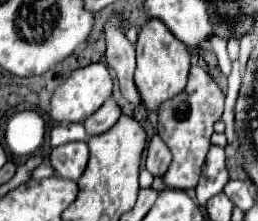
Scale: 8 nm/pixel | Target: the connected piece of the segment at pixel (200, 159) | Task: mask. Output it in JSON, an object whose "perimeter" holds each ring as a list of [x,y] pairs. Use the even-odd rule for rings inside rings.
{"perimeter":[[[193,65],[189,71],[187,87],[177,97],[171,97],[159,105],[157,133],[173,153],[173,161],[165,173],[167,187],[187,191],[197,185],[199,171],[205,163],[207,145],[211,145],[213,125],[223,115],[223,103],[225,103],[225,95],[219,89],[219,85],[211,79],[211,75],[205,69]]]}

